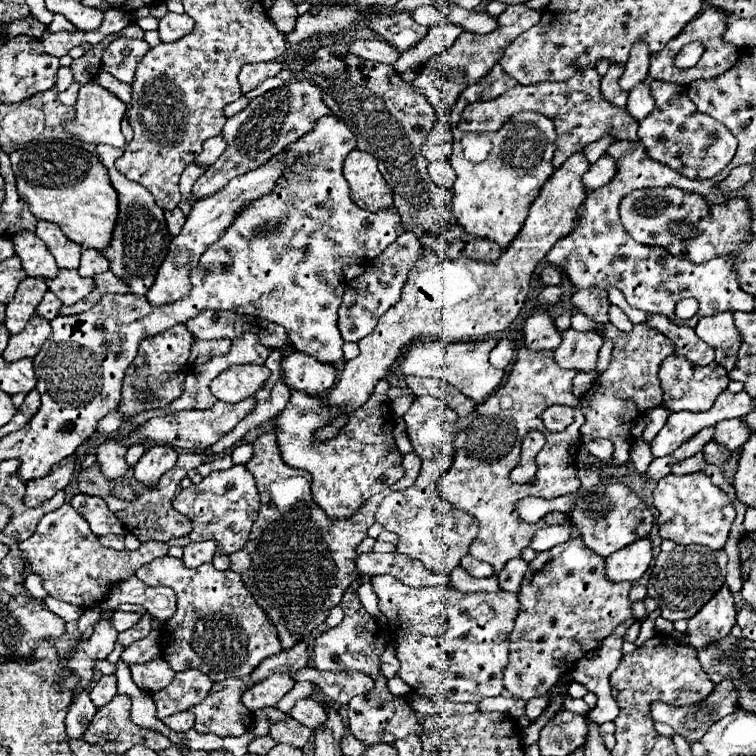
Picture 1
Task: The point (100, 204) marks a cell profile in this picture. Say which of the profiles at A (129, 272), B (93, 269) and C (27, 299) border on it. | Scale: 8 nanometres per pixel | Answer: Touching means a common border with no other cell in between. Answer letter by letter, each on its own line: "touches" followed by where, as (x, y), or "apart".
A: touches (118, 200)
B: touches (93, 248)
C: apart

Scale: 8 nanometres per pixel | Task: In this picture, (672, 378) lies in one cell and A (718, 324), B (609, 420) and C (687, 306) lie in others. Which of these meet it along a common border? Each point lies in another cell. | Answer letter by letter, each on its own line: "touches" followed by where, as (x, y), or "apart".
A: touches (721, 365)
B: touches (659, 379)
C: apart

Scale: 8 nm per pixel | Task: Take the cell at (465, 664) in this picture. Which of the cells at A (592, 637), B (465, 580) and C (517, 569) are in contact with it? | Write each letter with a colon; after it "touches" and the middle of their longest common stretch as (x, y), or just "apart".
A: touches (508, 643)
B: touches (472, 592)
C: touches (508, 590)

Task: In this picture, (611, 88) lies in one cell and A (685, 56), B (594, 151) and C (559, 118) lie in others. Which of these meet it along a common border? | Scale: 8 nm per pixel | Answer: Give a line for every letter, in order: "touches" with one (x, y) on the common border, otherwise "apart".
A: apart
B: apart
C: touches (605, 98)

